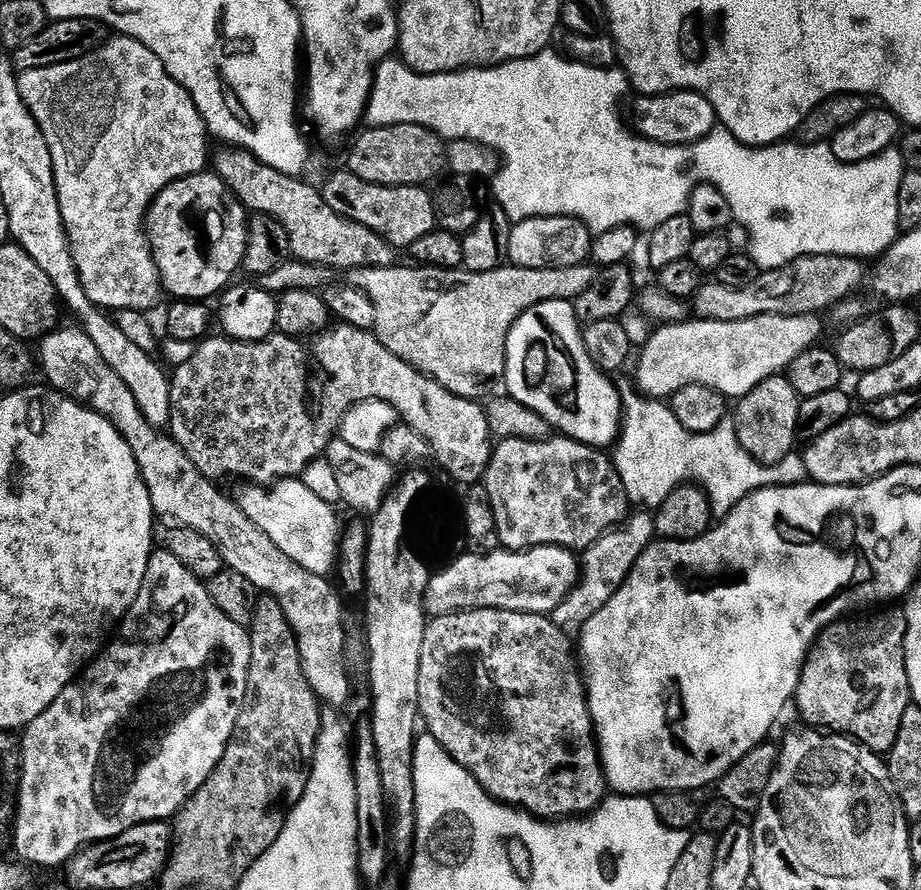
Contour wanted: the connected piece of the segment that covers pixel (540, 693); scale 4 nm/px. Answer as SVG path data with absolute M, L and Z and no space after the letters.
M470 608L470 609L468 609L468 611L467 611L467 612L447 612L447 613L446 613L446 615L444 615L444 616L437 616L437 617L435 617L435 618L432 618L432 619L429 619L429 620L428 620L428 621L427 621L427 624L426 624L426 627L425 627L425 629L424 629L424 645L422 645L422 646L421 646L421 648L420 648L420 669L419 669L419 670L418 670L418 678L417 678L417 679L416 679L416 699L415 699L415 703L416 703L416 704L417 704L417 705L418 705L418 716L419 716L419 719L420 719L420 716L421 716L421 718L422 718L422 719L424 719L424 720L425 720L425 722L426 722L426 723L428 723L428 728L429 728L429 730L430 730L430 731L432 731L432 732L429 732L429 733L430 733L430 736L431 736L431 739L433 739L433 740L435 740L435 741L436 741L436 743L437 743L437 744L438 744L438 743L440 743L440 741L442 741L442 740L444 740L444 744L448 744L448 747L447 747L447 748L450 748L450 749L452 749L452 752L455 752L455 754L456 754L456 756L458 756L458 757L460 757L460 758L461 758L461 760L464 760L464 761L465 761L465 763L464 763L464 765L463 765L463 767L465 767L465 766L466 766L466 765L467 765L467 764L470 764L470 765L471 765L471 766L472 766L472 767L476 767L476 769L477 769L477 772L480 772L480 779L478 779L478 781L477 781L477 783L480 783L480 782L481 782L481 780L484 780L484 782L483 782L483 784L482 784L482 785L480 785L480 787L483 787L483 786L485 786L485 785L488 785L488 788L490 788L490 789L491 789L491 790L492 790L492 799L493 799L493 800L498 800L498 801L500 801L500 803L502 803L502 804L507 804L507 805L509 805L509 806L515 806L515 807L516 807L516 808L517 808L517 809L520 809L520 810L523 810L523 811L525 811L525 812L527 812L527 813L528 813L528 815L530 815L530 816L534 816L534 817L537 817L537 818L539 818L539 819L541 819L541 820L547 820L547 821L553 821L553 822L555 822L555 821L557 821L557 820L559 820L559 819L561 819L561 818L575 818L575 817L583 817L583 816L584 816L584 815L585 815L585 814L588 814L588 813L590 813L590 812L592 812L592 810L593 810L593 809L595 809L595 808L597 808L597 807L599 807L599 805L600 805L600 804L601 804L601 801L602 801L602 800L604 800L604 798L605 798L605 796L606 796L606 781L605 781L605 779L604 779L604 768L603 768L603 766L602 766L602 765L600 765L600 749L599 749L599 747L598 747L598 745L597 745L597 743L596 743L596 733L595 733L595 731L594 731L594 729L593 729L593 727L592 727L592 715L591 715L591 714L589 714L589 713L588 713L588 702L587 702L587 699L586 699L586 688L585 688L585 685L584 685L584 684L583 684L583 683L582 683L582 676L581 676L581 673L580 673L580 676L579 676L579 674L578 674L578 673L576 673L576 660L575 660L575 658L574 658L574 657L572 657L572 656L568 656L568 640L567 640L567 638L566 638L566 637L564 637L564 636L567 636L567 635L566 635L566 632L565 632L565 629L563 629L563 628L560 628L560 627L559 627L559 626L557 626L557 624L553 624L553 623L552 623L552 621L551 621L551 619L549 619L549 617L548 617L548 616L547 616L547 615L542 615L542 616L530 616L530 615L528 615L528 614L522 614L522 613L521 613L521 612L500 612L500 611L499 611L499 610L497 610L497 608Z

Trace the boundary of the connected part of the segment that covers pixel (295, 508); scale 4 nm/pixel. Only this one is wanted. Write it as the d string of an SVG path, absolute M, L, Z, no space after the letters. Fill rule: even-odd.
M300 478L281 480L271 487L248 486L238 503L246 518L270 538L289 561L314 577L325 577L335 567L339 555L340 533L331 509L311 493ZM313 508L312 512L308 512Z

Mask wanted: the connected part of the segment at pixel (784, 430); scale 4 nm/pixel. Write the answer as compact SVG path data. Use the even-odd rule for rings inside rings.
M777 374L766 378L758 386L754 386L754 390L750 390L750 394L739 397L735 401L736 404L736 440L738 448L745 451L758 463L762 465L775 465L782 462L787 455L794 452L795 444L798 444L798 429L796 427L796 419L798 418L798 410L800 409L801 397L797 396L794 386L788 380L787 375Z

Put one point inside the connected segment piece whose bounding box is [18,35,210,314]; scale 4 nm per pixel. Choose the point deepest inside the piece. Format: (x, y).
(114, 113)

